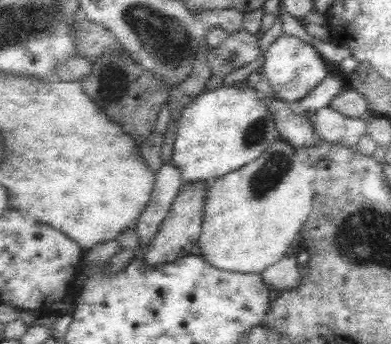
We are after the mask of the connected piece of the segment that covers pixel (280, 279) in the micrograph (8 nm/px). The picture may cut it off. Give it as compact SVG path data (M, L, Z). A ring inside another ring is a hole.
M297 248L294 255L283 256L277 263L263 271L263 279L271 289L279 292L291 291L302 284L304 277L301 276L301 270L299 270L298 252Z

